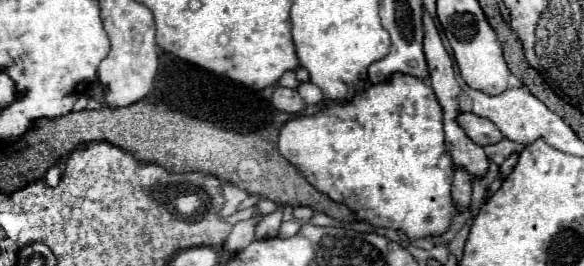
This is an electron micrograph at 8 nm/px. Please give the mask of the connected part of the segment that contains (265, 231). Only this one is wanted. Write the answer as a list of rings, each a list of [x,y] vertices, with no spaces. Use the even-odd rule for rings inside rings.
[[[278,205],[276,211],[272,211],[270,215],[266,215],[258,227],[256,227],[256,239],[266,239],[266,237],[276,237],[280,223],[282,223],[282,215],[284,215],[284,205]]]

